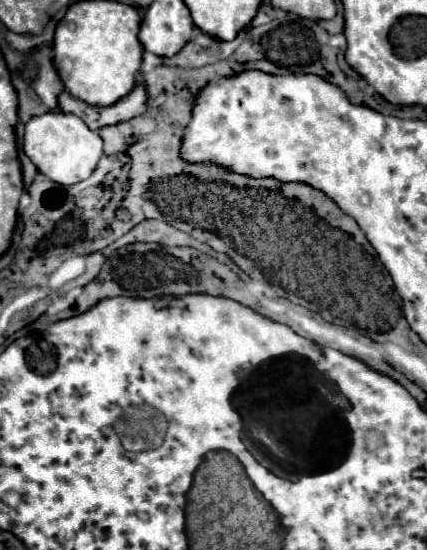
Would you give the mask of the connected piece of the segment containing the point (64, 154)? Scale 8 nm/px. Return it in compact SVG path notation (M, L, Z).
M51 111L29 119L29 123L25 125L23 151L47 179L59 185L75 185L87 179L97 167L103 155L103 141L77 115Z

